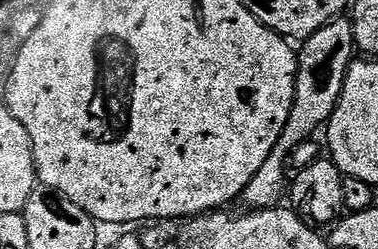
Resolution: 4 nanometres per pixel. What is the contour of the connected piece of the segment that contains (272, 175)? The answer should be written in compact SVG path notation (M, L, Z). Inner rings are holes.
M339 18L337 20L330 21L329 24L326 24L320 30L316 30L316 34L312 34L311 36L307 36L305 40L301 41L300 47L297 49L298 53L298 73L296 74L296 90L294 91L294 101L292 102L292 110L288 114L288 122L284 126L284 130L280 134L280 138L276 142L276 146L272 150L272 154L268 154L268 162L264 162L264 166L260 166L260 170L256 174L256 178L252 178L252 182L248 182L248 186L245 190L243 190L242 195L240 197L241 203L246 203L245 206L250 210L257 210L259 208L277 208L279 205L283 203L282 195L284 197L288 192L288 176L286 178L286 172L288 173L288 161L290 159L290 155L292 154L292 150L296 150L296 146L300 146L300 142L304 142L305 140L311 139L315 135L314 131L321 129L324 125L328 123L330 120L330 115L332 114L332 110L336 110L336 102L340 98L340 94L344 90L344 78L348 74L348 70L350 69L350 63L353 62L356 58L356 45L354 42L354 25L351 23L349 19Z

